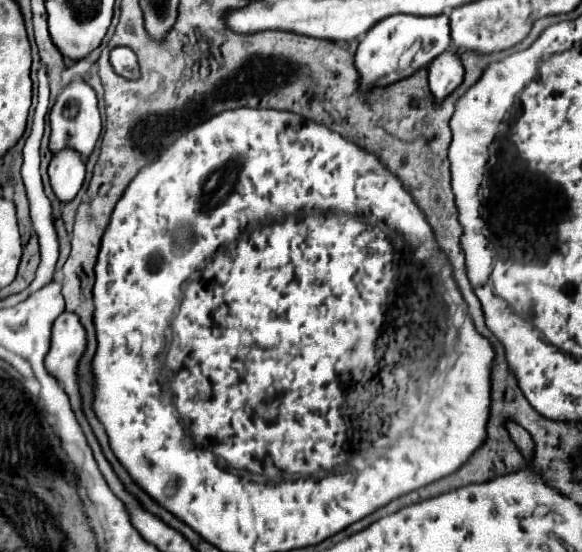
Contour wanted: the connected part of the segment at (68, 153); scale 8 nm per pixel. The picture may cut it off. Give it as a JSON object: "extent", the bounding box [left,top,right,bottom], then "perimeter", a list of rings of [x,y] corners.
{"extent":[49,148,85,202],"perimeter":[[[63,148],[53,154],[49,164],[53,192],[61,202],[69,202],[79,192],[85,178],[85,160],[73,148]]]}

